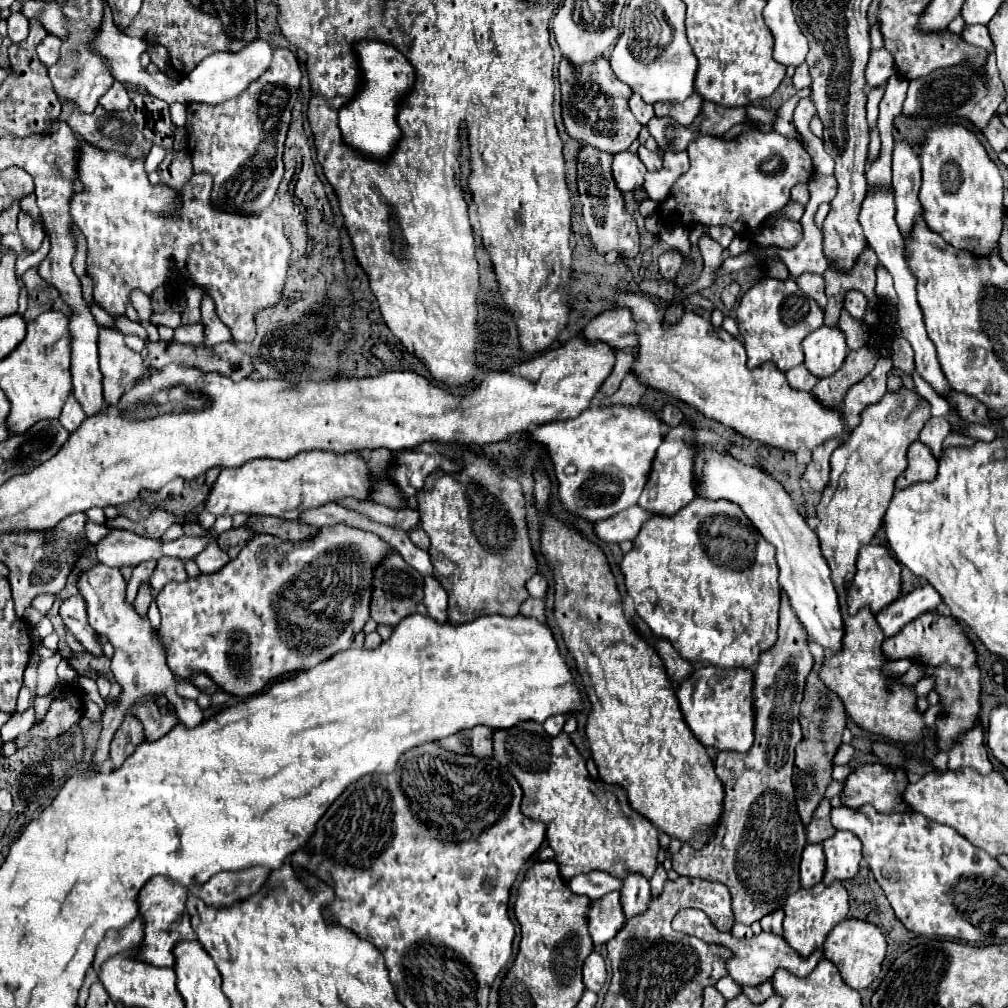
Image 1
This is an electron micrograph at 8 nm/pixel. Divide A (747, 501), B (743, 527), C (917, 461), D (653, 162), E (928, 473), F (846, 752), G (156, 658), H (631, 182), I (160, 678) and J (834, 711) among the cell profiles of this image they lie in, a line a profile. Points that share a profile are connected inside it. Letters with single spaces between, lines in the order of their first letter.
A
B
C E
D
F
G I
H
J

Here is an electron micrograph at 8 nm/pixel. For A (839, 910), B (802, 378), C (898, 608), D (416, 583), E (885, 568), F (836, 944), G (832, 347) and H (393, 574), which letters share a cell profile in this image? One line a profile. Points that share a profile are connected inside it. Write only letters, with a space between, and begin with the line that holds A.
A
B
C
D H
E
F
G

